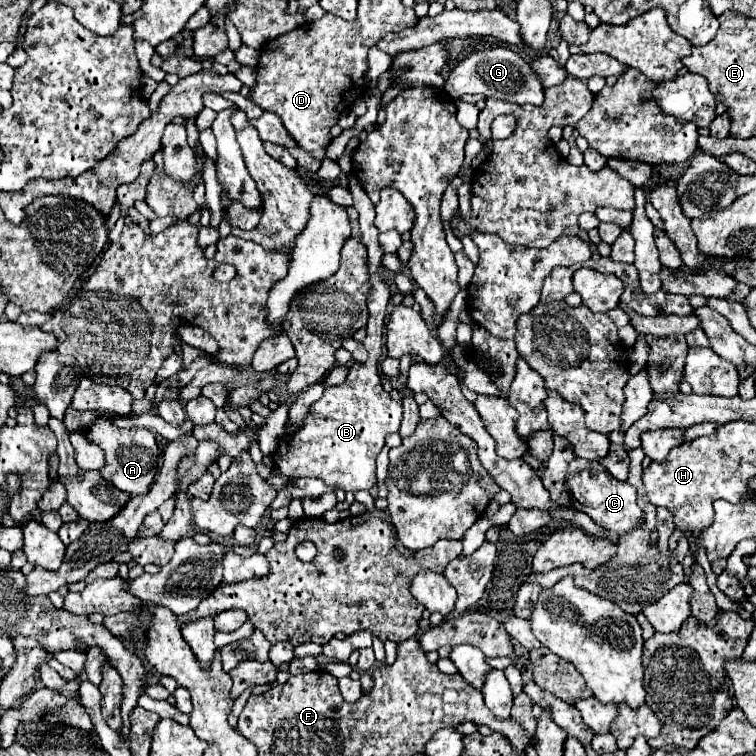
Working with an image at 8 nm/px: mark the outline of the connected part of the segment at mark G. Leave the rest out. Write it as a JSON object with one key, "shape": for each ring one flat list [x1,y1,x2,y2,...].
{"shape":[[504,45,484,47,484,49,470,53,464,61,458,63,456,69,450,71,444,83,444,89,454,99,458,99,464,93,480,93,484,97,496,97,502,101,518,103,518,105,524,105,524,103,542,105,544,103,544,85,538,79,538,75,534,75,530,63,524,61,520,53]]}

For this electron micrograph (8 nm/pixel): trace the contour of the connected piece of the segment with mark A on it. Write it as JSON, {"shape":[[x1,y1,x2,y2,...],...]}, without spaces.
{"shape":[[104,415,90,427,90,435,94,435,94,443,100,445,106,453,106,465,100,471,104,479,108,479,120,491,126,491,130,495,140,495,142,491,150,491,158,469,160,449,156,445,154,435,148,429,118,429,116,425,110,423,108,415]]}

